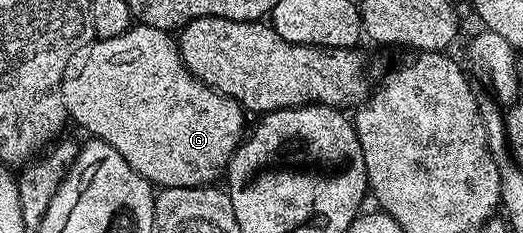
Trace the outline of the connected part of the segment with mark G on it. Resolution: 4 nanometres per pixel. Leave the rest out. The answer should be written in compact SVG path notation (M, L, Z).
M136 23L133 24L132 28L114 39L99 39L89 45L82 57L84 66L82 66L76 74L73 72L71 75L65 76L62 88L64 90L66 111L68 112L69 118L71 118L73 122L77 121L77 123L88 132L88 135L113 145L118 151L118 155L122 155L122 159L126 159L126 163L130 163L130 167L134 167L134 171L138 171L138 175L142 175L152 186L159 187L160 189L198 187L199 185L208 187L215 182L212 180L214 180L219 173L221 176L221 174L227 170L228 160L232 158L232 152L240 146L241 141L245 140L246 125L244 129L244 117L246 118L246 110L244 106L239 105L233 97L228 97L225 93L211 89L209 85L198 80L198 78L185 67L184 60L180 58L179 44L177 44L173 38L171 41L168 37L171 36L169 36L165 30Z

